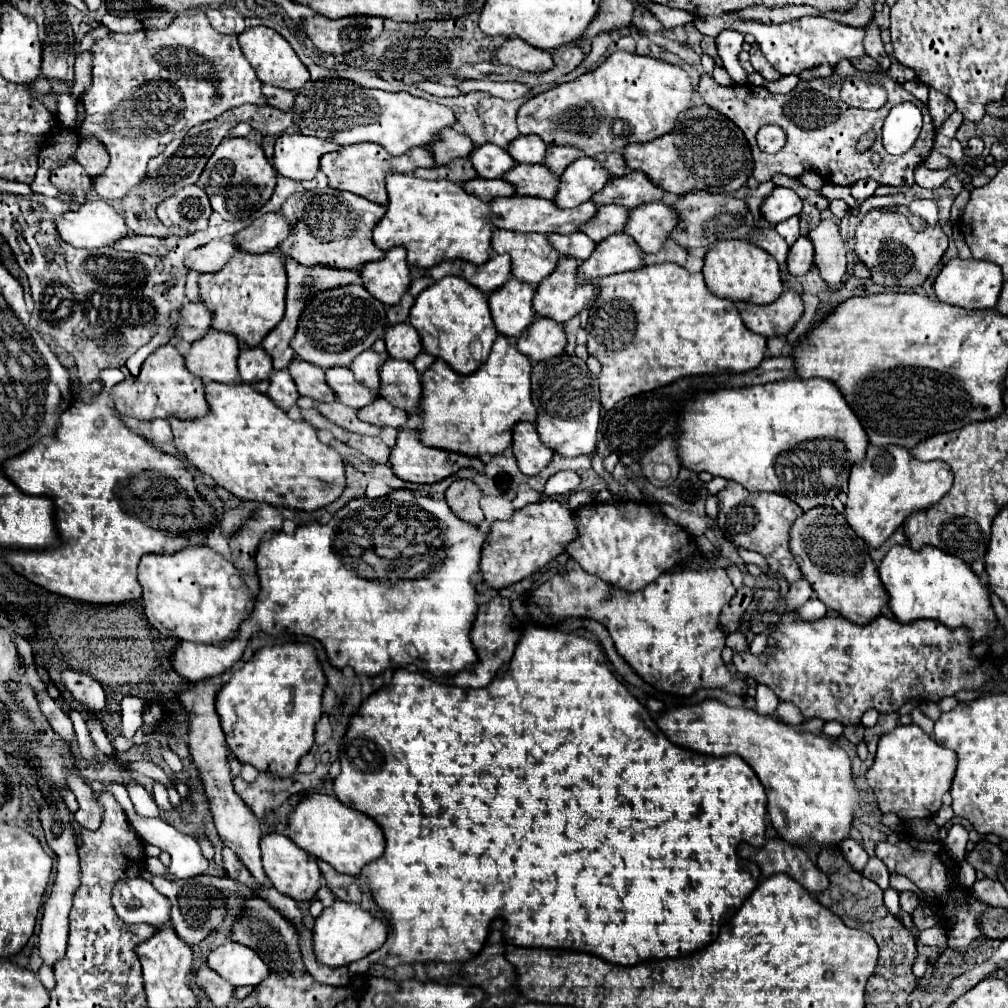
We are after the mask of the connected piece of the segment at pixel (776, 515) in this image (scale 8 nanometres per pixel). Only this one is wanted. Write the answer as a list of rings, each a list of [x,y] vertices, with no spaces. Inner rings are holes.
[[[728,482],[724,490],[718,492],[718,526],[728,540],[736,546],[760,552],[764,558],[772,560],[772,570],[782,572],[788,582],[796,582],[802,578],[802,572],[790,552],[790,528],[798,516],[802,516],[802,508],[782,494],[770,492],[748,492],[736,482]]]

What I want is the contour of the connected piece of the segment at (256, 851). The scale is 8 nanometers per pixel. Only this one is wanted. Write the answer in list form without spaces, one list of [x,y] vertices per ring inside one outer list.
[[[216,676],[216,678],[210,678],[210,680],[196,682],[194,688],[180,694],[180,702],[190,716],[190,728],[188,728],[190,754],[194,758],[196,768],[200,770],[204,790],[206,790],[206,796],[210,800],[210,812],[212,812],[216,830],[218,830],[224,846],[232,848],[238,854],[238,858],[242,860],[242,864],[256,878],[256,882],[260,886],[264,886],[264,884],[268,884],[268,880],[266,880],[266,872],[262,870],[260,848],[258,848],[258,842],[262,838],[262,828],[260,828],[260,820],[252,814],[252,810],[248,810],[248,806],[242,802],[242,798],[232,788],[230,766],[228,766],[228,760],[226,760],[228,746],[226,746],[226,740],[224,740],[224,732],[220,728],[220,716],[214,708],[214,698],[216,698],[218,686],[220,686],[220,678]]]

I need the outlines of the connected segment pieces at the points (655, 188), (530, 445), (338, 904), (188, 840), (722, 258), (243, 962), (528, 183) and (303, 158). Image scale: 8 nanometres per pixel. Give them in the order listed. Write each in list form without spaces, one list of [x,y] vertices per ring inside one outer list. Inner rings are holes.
[[[636,170],[622,178],[612,178],[596,196],[592,196],[592,200],[598,206],[620,204],[632,210],[640,204],[662,200],[662,196],[664,196],[664,190],[658,184],[654,184],[644,172]]]
[[[520,422],[516,424],[512,434],[514,434],[512,450],[518,460],[518,468],[526,476],[534,476],[536,472],[542,472],[548,466],[548,460],[552,460],[554,452],[542,444],[534,424]]]
[[[336,900],[332,906],[324,908],[314,924],[314,952],[318,960],[326,966],[348,966],[356,960],[366,958],[370,952],[378,950],[388,936],[388,926],[378,916],[364,910],[360,904],[350,904]]]
[[[112,784],[112,786],[108,786],[106,790],[112,792],[114,798],[122,804],[122,808],[124,808],[124,812],[126,812],[130,824],[132,824],[134,830],[140,834],[140,838],[142,838],[146,844],[158,846],[160,850],[164,850],[164,852],[168,852],[168,854],[172,856],[172,864],[170,864],[170,868],[164,868],[164,865],[158,857],[148,857],[146,859],[146,869],[153,876],[170,874],[170,876],[176,880],[176,878],[192,878],[192,876],[204,874],[204,870],[208,868],[208,860],[204,858],[202,848],[200,848],[200,844],[198,844],[198,840],[196,840],[194,836],[178,832],[176,828],[172,828],[172,826],[170,826],[168,822],[164,822],[162,818],[142,818],[142,816],[138,816],[136,810],[134,810],[134,804],[132,804],[132,800],[130,800],[130,796],[128,796],[128,792],[126,792],[126,788],[124,788],[122,784]]]
[[[746,240],[716,242],[706,252],[702,274],[706,286],[712,288],[712,292],[720,298],[744,300],[752,304],[768,304],[782,294],[782,280],[776,260],[772,260],[772,256],[768,256],[768,252],[764,252],[762,248],[756,248],[756,244],[750,244]]]
[[[226,942],[208,954],[208,966],[232,986],[258,986],[270,970],[264,960],[240,942]]]
[[[516,164],[504,174],[504,180],[516,186],[518,196],[540,196],[548,200],[556,198],[560,186],[560,176],[544,164]]]
[[[282,134],[276,138],[272,164],[278,174],[292,180],[312,180],[318,172],[320,158],[326,152],[338,150],[340,146],[332,140],[320,140],[318,136],[304,134]]]

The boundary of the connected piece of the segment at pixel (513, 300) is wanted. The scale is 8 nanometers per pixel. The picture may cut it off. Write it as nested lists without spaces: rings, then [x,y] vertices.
[[[510,278],[502,288],[490,294],[490,312],[500,334],[518,338],[524,330],[528,330],[536,318],[532,308],[534,292],[536,290],[530,284]]]

